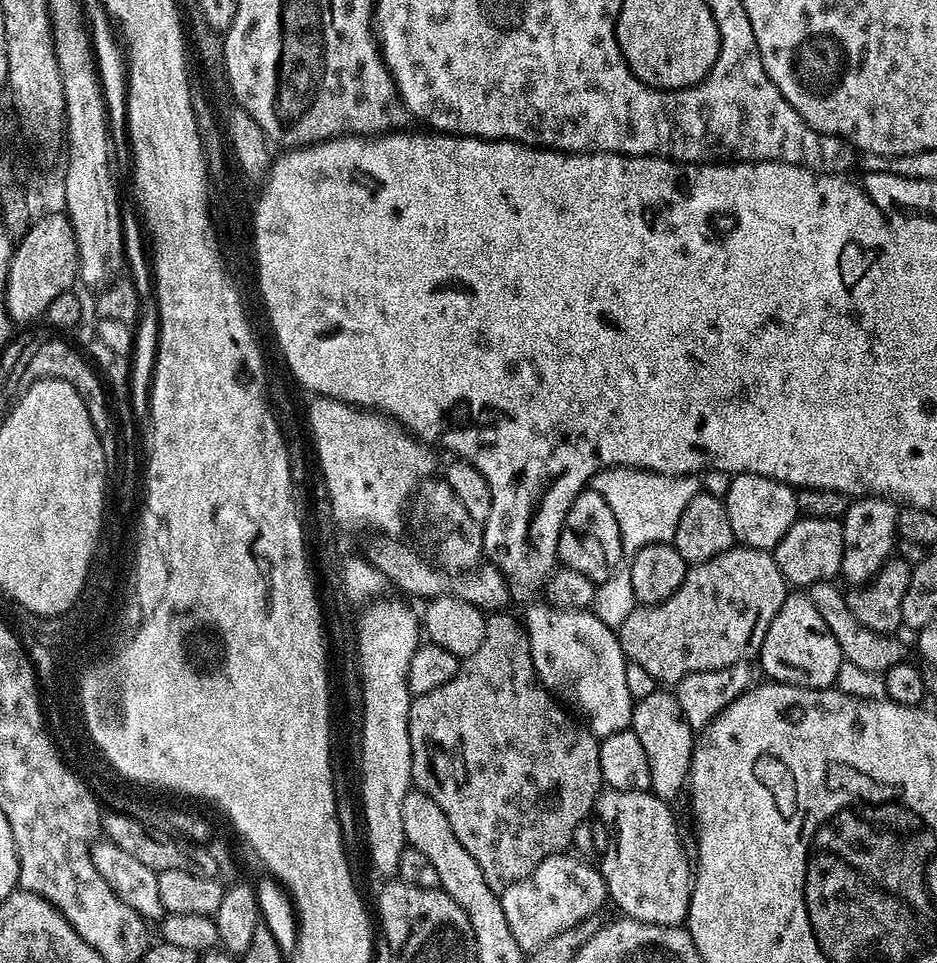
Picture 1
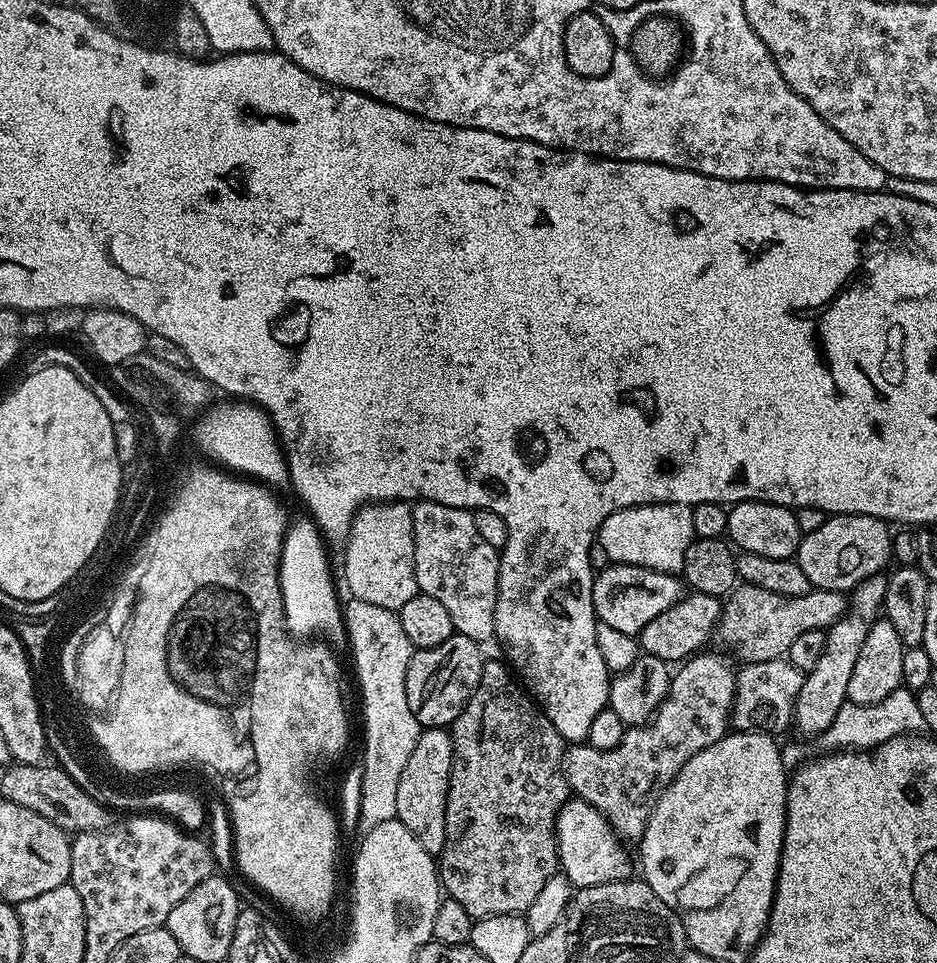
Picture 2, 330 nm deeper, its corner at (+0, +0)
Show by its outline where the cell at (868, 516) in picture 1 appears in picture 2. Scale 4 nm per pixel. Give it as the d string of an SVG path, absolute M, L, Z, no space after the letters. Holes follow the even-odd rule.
M887 575L867 576L858 587L853 588L848 601L848 611L842 619L834 622L826 632L826 646L822 650L822 658L818 658L818 666L810 670L802 682L802 690L798 690L794 728L804 736L819 737L834 722L838 710L848 700L850 673L854 670L854 662L858 662L858 653L862 650L862 642L866 642L866 634L870 626L881 615L886 598Z

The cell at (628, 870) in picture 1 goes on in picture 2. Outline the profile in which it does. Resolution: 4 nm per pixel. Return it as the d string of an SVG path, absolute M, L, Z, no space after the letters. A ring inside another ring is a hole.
M569 798L556 819L556 858L559 871L579 890L605 884L611 880L631 877L634 864L624 853L625 845L610 826L610 822L590 802Z

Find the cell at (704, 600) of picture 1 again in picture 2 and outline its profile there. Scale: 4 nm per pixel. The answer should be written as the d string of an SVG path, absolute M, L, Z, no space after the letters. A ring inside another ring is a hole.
M741 583L723 601L714 640L721 644L721 649L729 648L724 650L744 664L779 660L787 657L798 634L806 634L806 630L824 632L834 622L842 619L848 611L848 601L849 597L843 592L831 592L821 588L813 588L811 592L801 596L783 596L770 594L770 590L762 590L753 584Z

